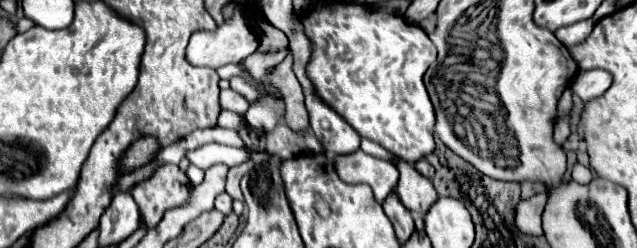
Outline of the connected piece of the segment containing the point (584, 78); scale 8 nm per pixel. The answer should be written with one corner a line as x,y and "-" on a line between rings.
580,70
578,76
572,80
570,88
582,100
592,100
592,98
602,96
606,92
606,88
610,86
610,82
612,82
612,76
605,70

